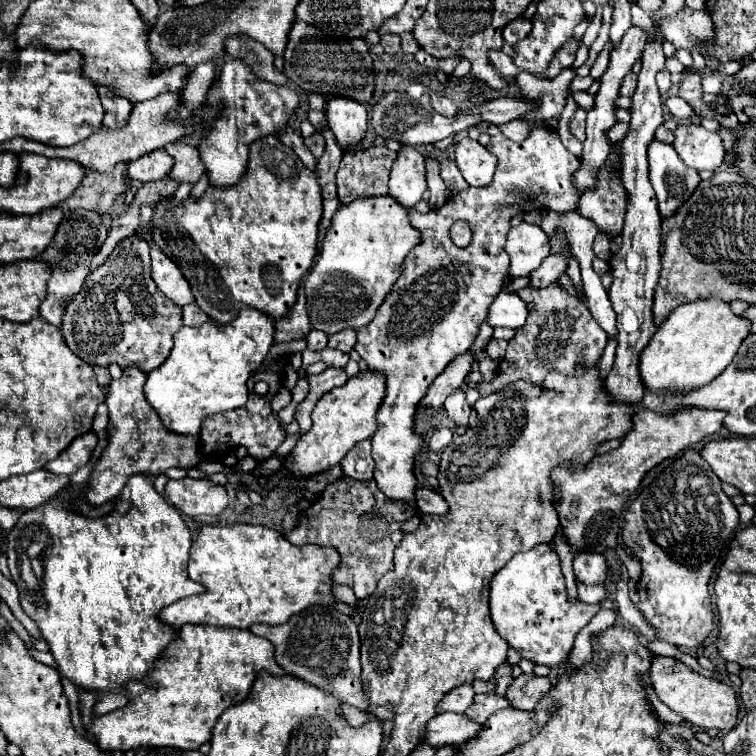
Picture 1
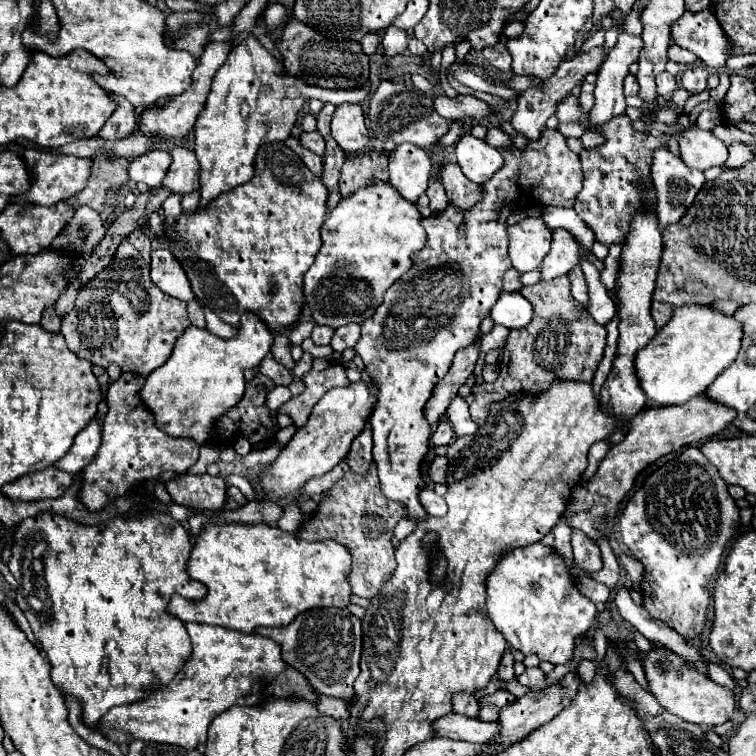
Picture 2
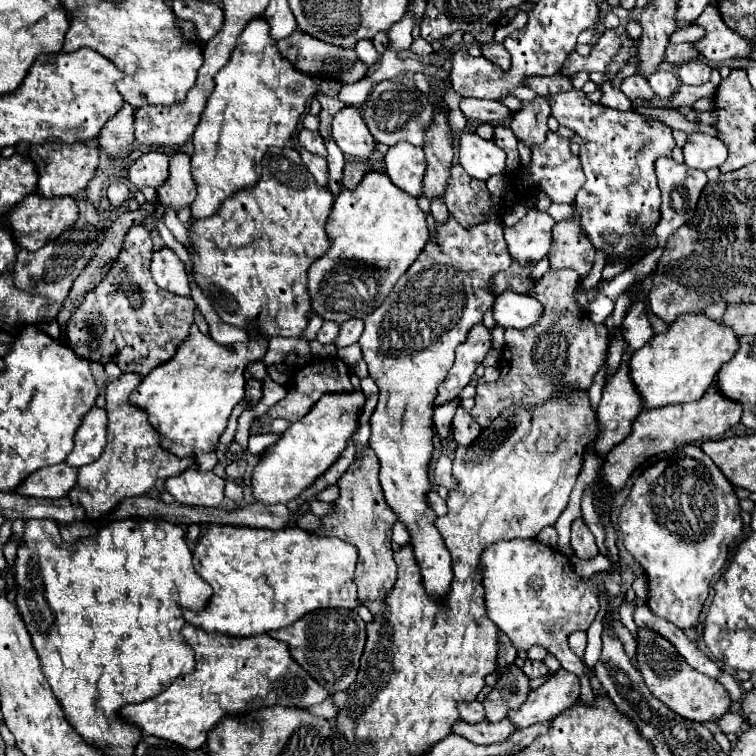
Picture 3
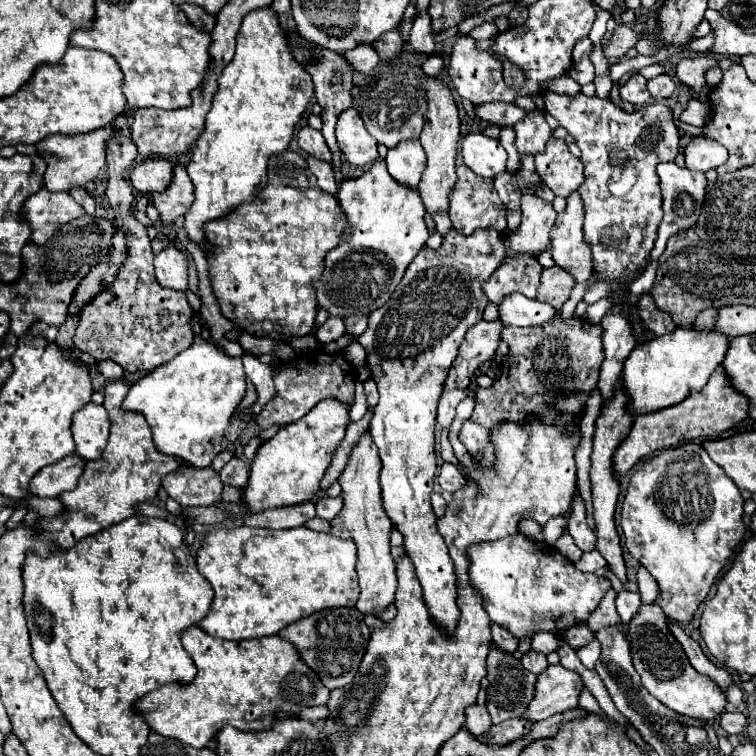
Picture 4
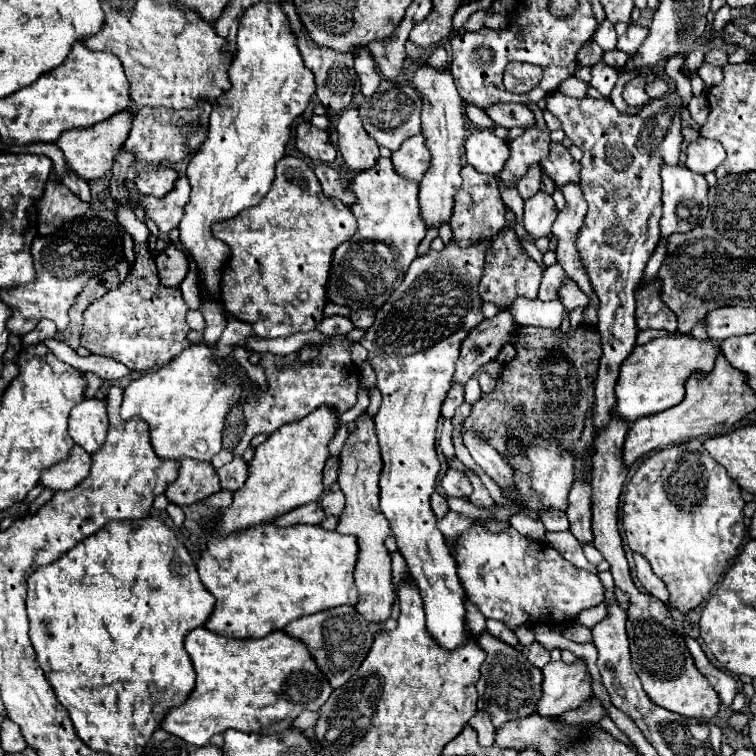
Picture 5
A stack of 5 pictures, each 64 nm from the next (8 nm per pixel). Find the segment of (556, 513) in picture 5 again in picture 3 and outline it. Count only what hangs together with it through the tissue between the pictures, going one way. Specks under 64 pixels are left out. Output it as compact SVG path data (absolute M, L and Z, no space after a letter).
M548 526L548 528L544 528L540 534L538 534L538 540L542 542L542 544L548 544L548 546L556 546L558 544L558 532L556 532L556 528L554 526Z

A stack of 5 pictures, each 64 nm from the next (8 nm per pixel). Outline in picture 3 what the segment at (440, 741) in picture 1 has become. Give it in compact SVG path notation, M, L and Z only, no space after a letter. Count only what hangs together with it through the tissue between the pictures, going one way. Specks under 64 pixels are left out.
M460 720L460 724L456 724L456 728L452 728L452 732L468 738L474 744L496 744L496 742L508 740L508 736L512 736L516 732L516 726L510 724L508 720L502 720L496 724L492 724L492 722L476 724L476 728L472 728L472 724L464 724Z

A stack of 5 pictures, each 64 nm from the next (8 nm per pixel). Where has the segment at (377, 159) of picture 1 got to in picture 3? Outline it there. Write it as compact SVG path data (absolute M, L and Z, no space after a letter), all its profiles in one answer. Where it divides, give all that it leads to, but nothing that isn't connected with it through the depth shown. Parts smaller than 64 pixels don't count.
M346 162L344 166L344 186L354 188L368 170L384 170L384 162Z

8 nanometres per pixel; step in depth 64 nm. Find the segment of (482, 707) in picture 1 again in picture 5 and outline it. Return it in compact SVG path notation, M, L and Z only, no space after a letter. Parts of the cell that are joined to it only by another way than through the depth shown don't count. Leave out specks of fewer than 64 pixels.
M486 630L480 636L476 636L476 644L486 652L486 660L482 662L480 672L482 672L482 678L486 680L484 698L488 700L486 710L492 718L492 724L500 728L506 722L532 716L542 696L542 680L544 680L542 670L530 666L526 656L518 648L494 638Z

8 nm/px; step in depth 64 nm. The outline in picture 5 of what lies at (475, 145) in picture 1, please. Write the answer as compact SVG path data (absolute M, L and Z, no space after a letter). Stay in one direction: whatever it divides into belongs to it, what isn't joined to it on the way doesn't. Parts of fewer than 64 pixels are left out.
M490 130L470 134L466 140L466 162L482 174L498 176L508 160L508 142Z

